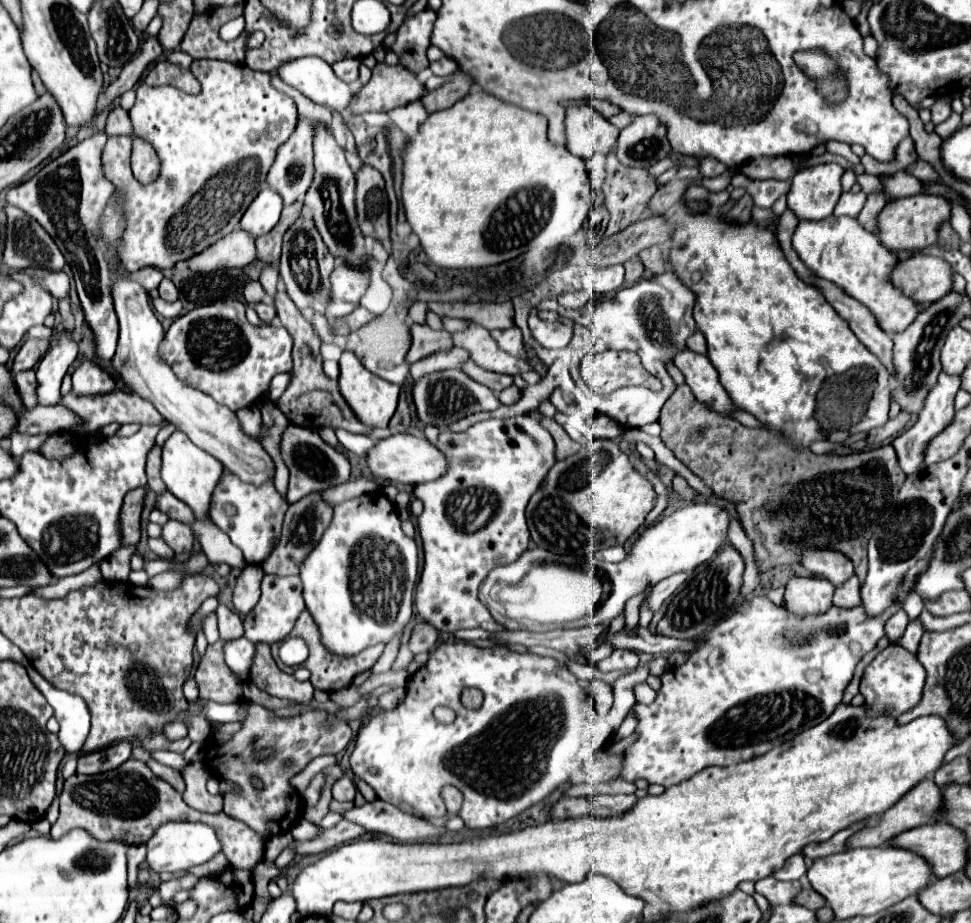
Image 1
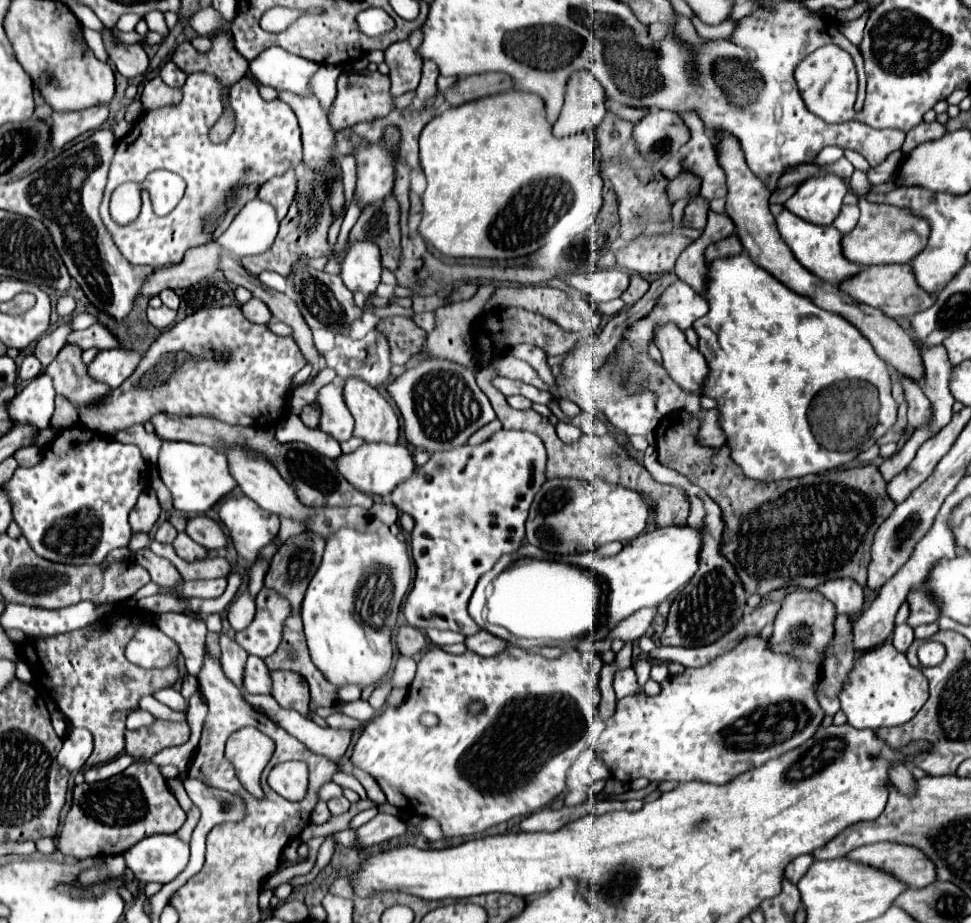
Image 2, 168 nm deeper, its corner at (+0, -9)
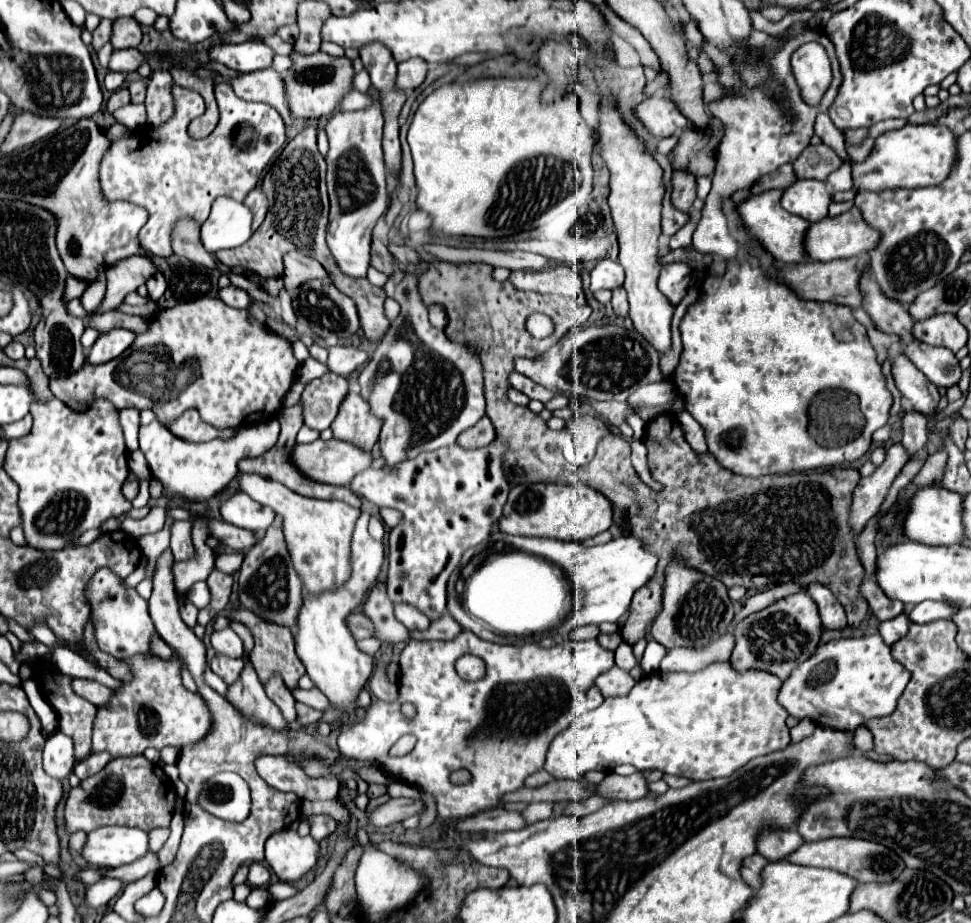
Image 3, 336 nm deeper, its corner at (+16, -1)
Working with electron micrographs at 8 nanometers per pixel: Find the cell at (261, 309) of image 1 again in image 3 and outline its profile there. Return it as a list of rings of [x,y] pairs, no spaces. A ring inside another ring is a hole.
[[[228,285],[228,287],[220,289],[218,297],[220,297],[226,305],[236,307],[236,309],[246,309],[246,307],[252,303],[250,295],[248,295],[244,289],[238,289],[238,287],[234,287],[234,285]]]

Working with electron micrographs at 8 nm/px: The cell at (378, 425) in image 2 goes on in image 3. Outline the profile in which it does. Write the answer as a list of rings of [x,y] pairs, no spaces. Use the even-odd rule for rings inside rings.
[[[348,393],[330,429],[336,439],[348,441],[364,451],[372,451],[378,441],[380,427],[382,421],[370,413],[368,403],[358,393]]]

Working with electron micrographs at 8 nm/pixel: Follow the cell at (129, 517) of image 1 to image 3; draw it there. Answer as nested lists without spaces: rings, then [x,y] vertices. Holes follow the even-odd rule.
[[[130,473],[130,475],[128,475],[128,479],[124,481],[124,487],[122,487],[124,497],[132,501],[132,499],[138,495],[138,489],[140,489],[140,481],[138,481],[138,477],[136,477],[134,473]]]

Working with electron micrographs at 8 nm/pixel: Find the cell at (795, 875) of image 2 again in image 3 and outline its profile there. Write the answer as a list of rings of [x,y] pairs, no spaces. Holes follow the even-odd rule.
[[[764,829],[760,837],[756,837],[756,851],[768,861],[780,861],[796,851],[802,843],[804,839],[796,829]]]

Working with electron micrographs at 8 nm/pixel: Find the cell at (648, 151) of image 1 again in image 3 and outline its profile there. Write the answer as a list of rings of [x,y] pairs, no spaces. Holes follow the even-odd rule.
[[[648,97],[636,107],[636,115],[642,119],[648,131],[658,139],[670,137],[680,127],[688,125],[688,119],[680,113],[680,109],[672,99]]]

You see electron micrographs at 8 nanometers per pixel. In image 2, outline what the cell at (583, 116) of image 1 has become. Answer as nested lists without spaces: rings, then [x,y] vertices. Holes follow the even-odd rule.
[[[580,71],[570,77],[566,101],[558,121],[554,123],[556,137],[570,137],[598,129],[606,115],[604,89],[590,71]]]

